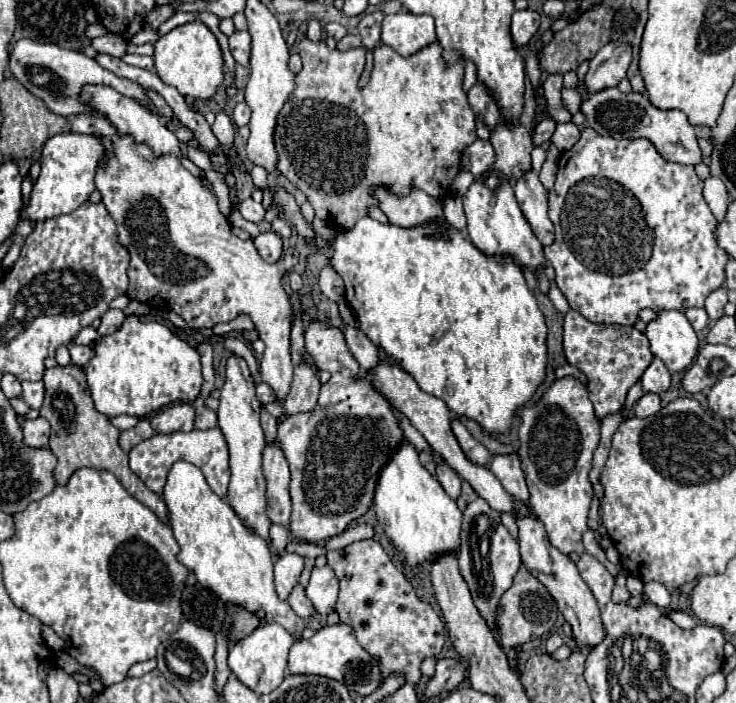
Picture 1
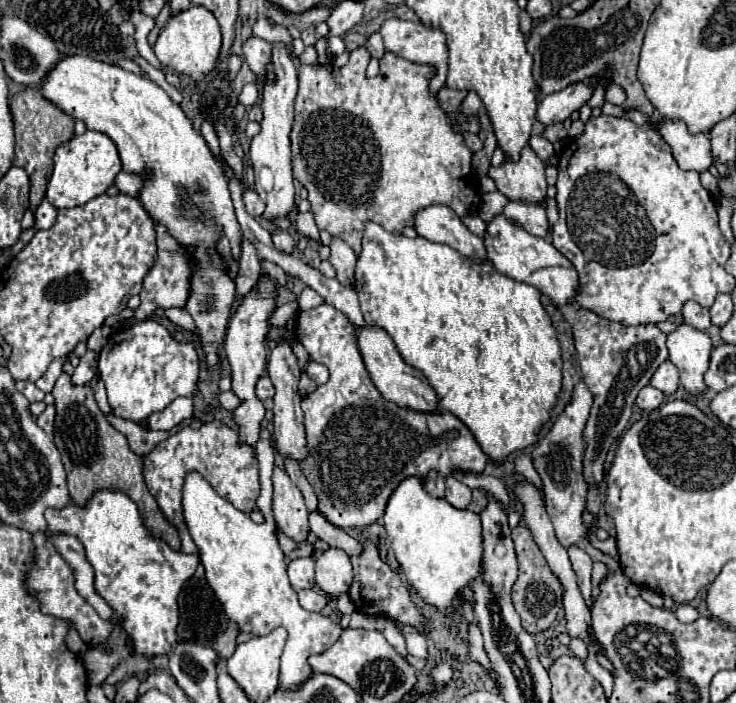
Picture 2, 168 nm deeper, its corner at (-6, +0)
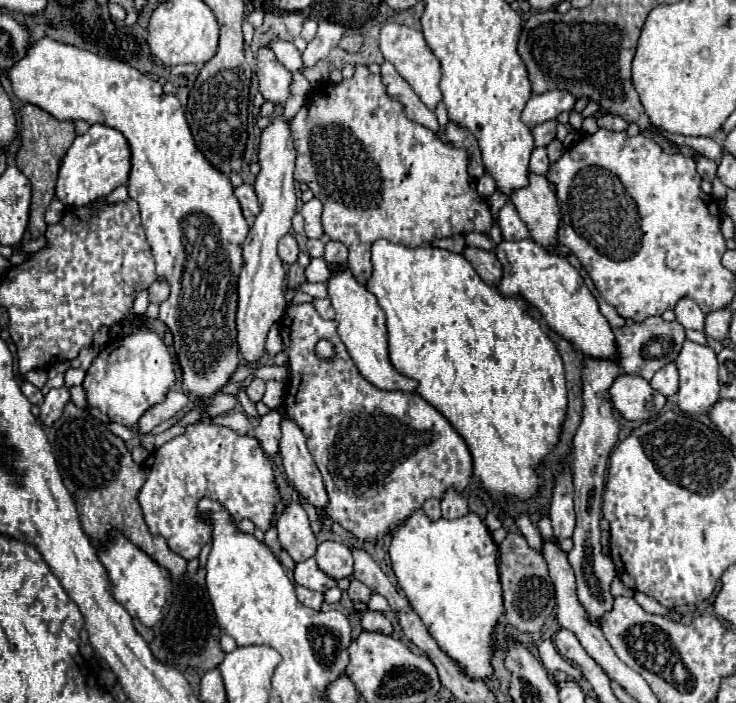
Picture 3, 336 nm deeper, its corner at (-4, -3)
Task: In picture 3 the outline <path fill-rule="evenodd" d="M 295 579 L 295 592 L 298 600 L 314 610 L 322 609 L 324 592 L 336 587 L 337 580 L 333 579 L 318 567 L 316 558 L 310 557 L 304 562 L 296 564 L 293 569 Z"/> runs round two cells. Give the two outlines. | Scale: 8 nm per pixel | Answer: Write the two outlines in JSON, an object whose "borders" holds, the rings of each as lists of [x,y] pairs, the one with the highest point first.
{"borders":[[[[310,557],[310,559],[296,564],[293,572],[295,584],[321,592],[322,594],[337,585],[336,579],[324,573],[324,571],[318,567],[318,563],[316,563],[316,558],[314,557]]],[[[295,584],[295,592],[298,600],[305,605],[305,607],[311,607],[314,610],[322,609],[322,603],[324,603],[324,594],[312,589],[302,587],[302,585]]]]}

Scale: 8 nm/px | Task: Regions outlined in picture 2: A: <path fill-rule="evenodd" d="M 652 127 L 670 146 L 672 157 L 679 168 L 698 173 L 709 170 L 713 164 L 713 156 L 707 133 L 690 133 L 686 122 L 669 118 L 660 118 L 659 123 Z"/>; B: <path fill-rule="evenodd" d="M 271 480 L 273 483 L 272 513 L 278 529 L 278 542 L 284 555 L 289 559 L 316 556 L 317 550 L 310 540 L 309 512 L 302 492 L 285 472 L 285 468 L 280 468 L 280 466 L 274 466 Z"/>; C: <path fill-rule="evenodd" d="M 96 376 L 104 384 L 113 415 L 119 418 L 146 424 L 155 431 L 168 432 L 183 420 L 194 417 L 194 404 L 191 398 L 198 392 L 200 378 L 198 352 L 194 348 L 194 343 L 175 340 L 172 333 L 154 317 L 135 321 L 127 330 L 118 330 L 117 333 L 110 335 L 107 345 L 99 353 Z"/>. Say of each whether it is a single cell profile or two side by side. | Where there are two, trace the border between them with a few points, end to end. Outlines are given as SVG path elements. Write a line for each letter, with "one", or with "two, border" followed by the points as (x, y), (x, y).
A: one
B: two, border (278, 530), (281, 530), (296, 542), (309, 540)
C: two, border (190, 398), (187, 396), (176, 397), (162, 409), (155, 411), (145, 421), (146, 423)

